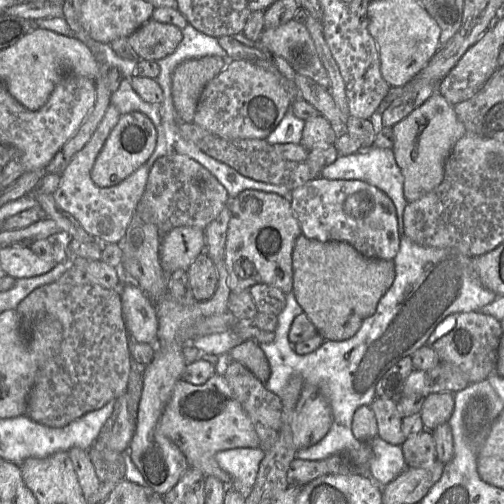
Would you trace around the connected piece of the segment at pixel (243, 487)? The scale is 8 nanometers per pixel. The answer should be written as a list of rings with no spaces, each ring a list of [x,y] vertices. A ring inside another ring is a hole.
[[[235,448],[216,455],[218,465],[231,476],[229,488],[247,498],[256,481],[260,462],[265,451],[257,448]]]

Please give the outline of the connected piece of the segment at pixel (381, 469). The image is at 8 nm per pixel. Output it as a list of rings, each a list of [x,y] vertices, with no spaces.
[[[378,436],[368,441],[372,449],[369,461],[368,475],[384,487],[399,475],[406,467],[403,451],[400,445],[392,445]]]

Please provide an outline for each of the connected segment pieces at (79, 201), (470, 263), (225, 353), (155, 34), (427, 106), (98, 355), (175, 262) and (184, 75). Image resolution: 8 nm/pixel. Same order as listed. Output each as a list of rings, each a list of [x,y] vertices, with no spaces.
[[[110,104],[89,142],[73,156],[69,165],[60,175],[59,186],[52,194],[55,204],[59,208],[70,213],[88,234],[102,243],[118,244],[125,235],[143,196],[153,165],[144,163],[126,179],[112,187],[101,188],[92,181],[90,173],[95,160],[120,116],[119,111]]]
[[[402,234],[399,251],[392,261],[395,268],[395,278],[391,287],[379,300],[375,313],[363,321],[357,333],[351,338],[344,341],[325,340],[317,350],[311,353],[297,354],[293,349],[294,344],[288,339],[288,334],[294,318],[303,311],[294,294],[290,292],[286,294],[283,310],[277,315],[278,324],[274,331],[274,341],[271,343],[257,342],[270,365],[270,377],[264,383],[269,391],[281,396],[281,392],[289,380],[298,376],[304,385],[314,386],[330,405],[332,424],[328,433],[317,444],[306,449],[296,450],[296,459],[319,461],[346,449],[359,448],[362,442],[355,438],[351,429],[353,415],[358,407],[369,406],[377,397],[376,386],[383,375],[399,360],[410,357],[416,350],[426,345],[435,328],[446,317],[478,311],[497,297],[480,282],[474,270],[474,258],[457,250],[420,246]]]
[[[227,331],[223,333],[216,333],[216,334],[202,336],[202,337],[192,340],[190,343],[203,353],[208,353],[208,354],[218,356],[218,360],[215,363],[216,373],[224,376],[228,370],[229,363],[231,360],[229,352],[235,346],[242,343],[243,340],[249,340],[249,339],[242,339],[236,334],[236,332]]]
[[[150,19],[128,36],[138,59],[158,61],[172,54],[183,38],[180,28]]]
[[[433,93],[421,106],[392,126],[392,130],[395,137],[392,150],[403,175],[403,194],[408,202],[420,199],[440,185],[444,177],[444,165],[447,157],[455,143],[467,132],[464,124],[458,119],[454,106],[439,93]]]
[[[68,266],[57,281],[34,289],[19,303],[16,311],[26,338],[30,337],[32,327],[43,319],[55,319],[62,327],[58,354],[40,367],[28,395],[25,415],[31,420],[44,426],[61,428],[126,392],[132,368],[131,340],[123,318],[119,292],[102,287],[89,279],[84,271]]]
[[[179,226],[162,237],[160,263],[168,275],[178,269],[186,271],[205,250],[203,230],[193,226]]]
[[[206,56],[187,60],[172,73],[172,100],[180,121],[193,123],[199,97],[206,84],[227,65],[228,59]]]

